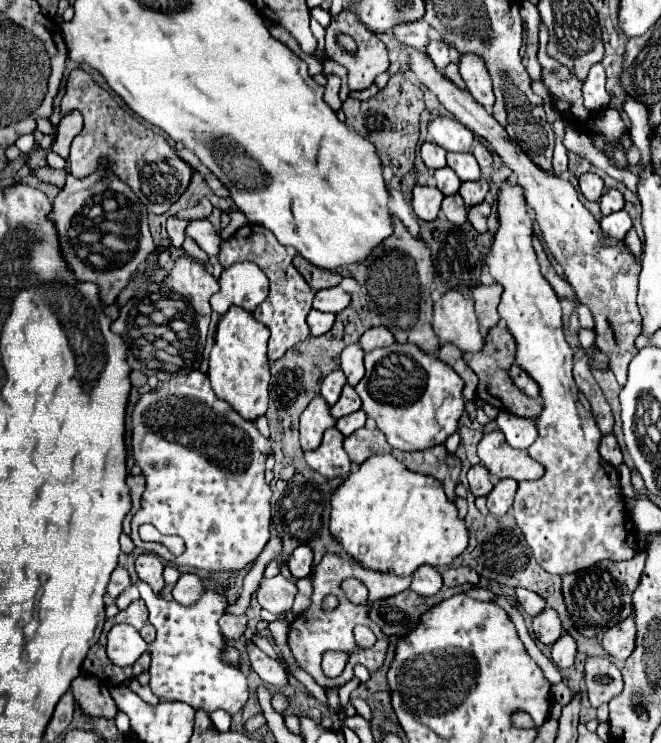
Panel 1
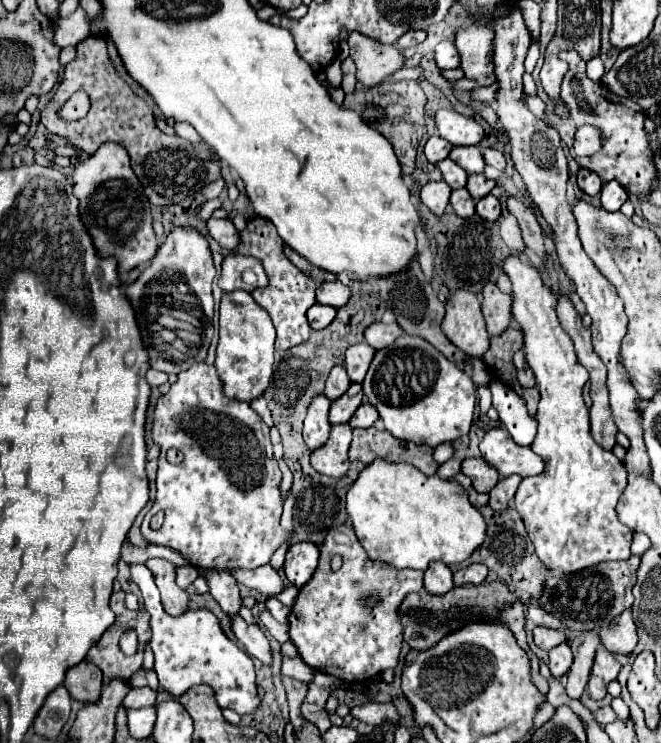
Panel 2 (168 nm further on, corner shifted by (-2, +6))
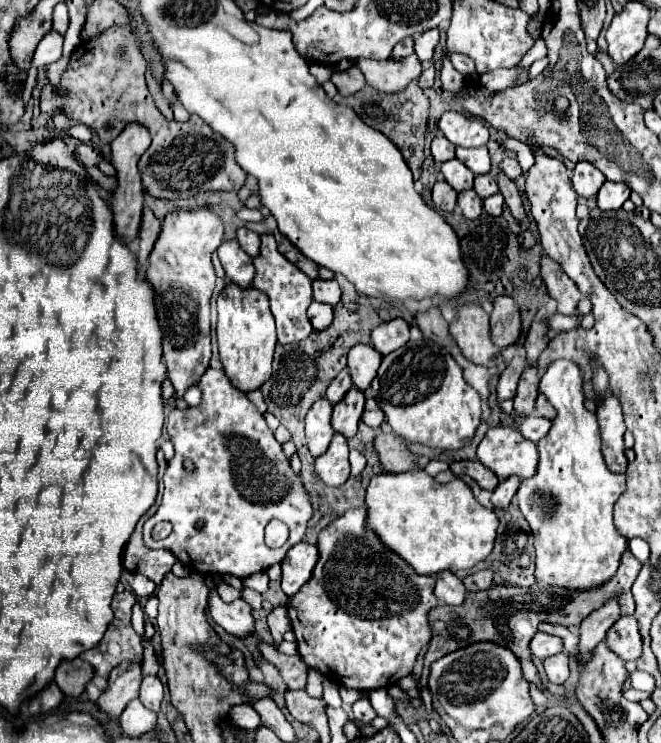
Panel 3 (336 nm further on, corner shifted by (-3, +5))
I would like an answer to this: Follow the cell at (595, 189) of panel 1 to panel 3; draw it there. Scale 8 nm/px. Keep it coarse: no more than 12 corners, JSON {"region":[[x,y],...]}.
{"region":[[588,161],[576,163],[572,185],[594,197],[606,177]]}

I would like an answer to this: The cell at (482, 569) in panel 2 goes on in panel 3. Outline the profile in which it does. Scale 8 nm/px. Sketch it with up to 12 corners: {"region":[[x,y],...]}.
{"region":[[482,569],[462,579],[468,591],[488,589],[492,571]]}

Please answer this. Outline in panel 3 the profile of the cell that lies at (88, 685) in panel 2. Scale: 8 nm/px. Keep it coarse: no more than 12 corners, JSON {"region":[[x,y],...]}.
{"region":[[80,657],[56,669],[56,685],[80,697],[94,667]]}

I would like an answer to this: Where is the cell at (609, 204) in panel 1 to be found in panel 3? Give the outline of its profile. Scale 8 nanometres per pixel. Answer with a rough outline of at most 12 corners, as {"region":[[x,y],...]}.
{"region":[[606,181],[598,191],[600,209],[620,209],[630,189]]}

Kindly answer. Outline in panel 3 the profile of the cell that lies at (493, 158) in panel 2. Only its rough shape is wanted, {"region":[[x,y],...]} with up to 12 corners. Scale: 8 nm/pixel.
{"region":[[514,157],[502,159],[502,169],[510,179],[522,175]]}

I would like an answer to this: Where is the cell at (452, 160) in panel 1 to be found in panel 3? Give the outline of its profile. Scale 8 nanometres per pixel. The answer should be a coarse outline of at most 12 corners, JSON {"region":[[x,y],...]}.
{"region":[[456,147],[456,157],[474,173],[490,171],[486,147]]}

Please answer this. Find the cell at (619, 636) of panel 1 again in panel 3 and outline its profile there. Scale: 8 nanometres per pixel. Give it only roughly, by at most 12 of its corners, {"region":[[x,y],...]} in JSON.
{"region":[[620,617],[606,635],[608,647],[624,661],[642,653],[634,617]]}

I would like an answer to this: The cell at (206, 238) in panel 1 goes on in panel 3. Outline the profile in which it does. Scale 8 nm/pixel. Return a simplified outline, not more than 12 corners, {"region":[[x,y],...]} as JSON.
{"region":[[240,227],[236,241],[250,257],[260,251],[260,235]]}

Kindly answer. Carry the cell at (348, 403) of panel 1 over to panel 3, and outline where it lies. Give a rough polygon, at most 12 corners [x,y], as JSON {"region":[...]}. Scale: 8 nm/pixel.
{"region":[[352,387],[334,405],[332,427],[352,437],[364,411],[364,391]]}

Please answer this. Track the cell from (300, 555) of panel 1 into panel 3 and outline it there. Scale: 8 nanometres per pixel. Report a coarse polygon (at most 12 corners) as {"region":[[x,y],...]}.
{"region":[[294,545],[282,561],[282,589],[288,597],[310,579],[318,547]]}

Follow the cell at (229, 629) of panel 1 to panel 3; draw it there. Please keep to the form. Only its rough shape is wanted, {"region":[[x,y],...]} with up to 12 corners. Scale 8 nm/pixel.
{"region":[[228,583],[216,587],[224,603],[232,603],[240,597]]}

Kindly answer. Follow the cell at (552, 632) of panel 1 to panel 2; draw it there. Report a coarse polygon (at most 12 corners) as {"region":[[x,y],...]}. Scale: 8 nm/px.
{"region":[[535,628],[533,642],[541,650],[551,650],[565,642],[565,632]]}

